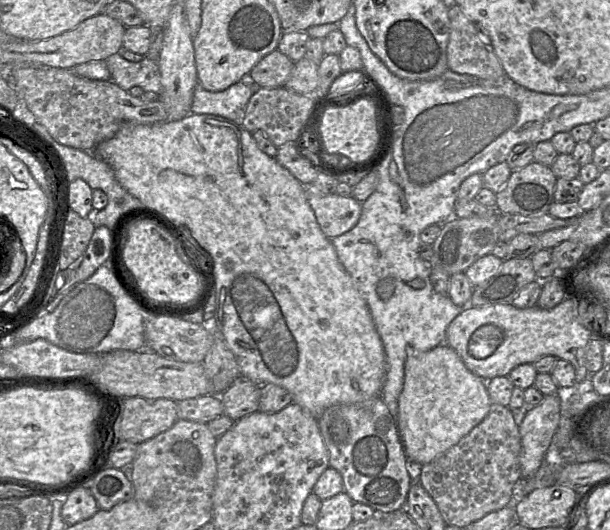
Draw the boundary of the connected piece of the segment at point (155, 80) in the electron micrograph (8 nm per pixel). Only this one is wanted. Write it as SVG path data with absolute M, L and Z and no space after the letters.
M120 52L105 60L111 74L111 81L123 90L128 91L134 86L144 91L159 94L161 90L161 74L157 61L144 56L141 61L130 62Z

